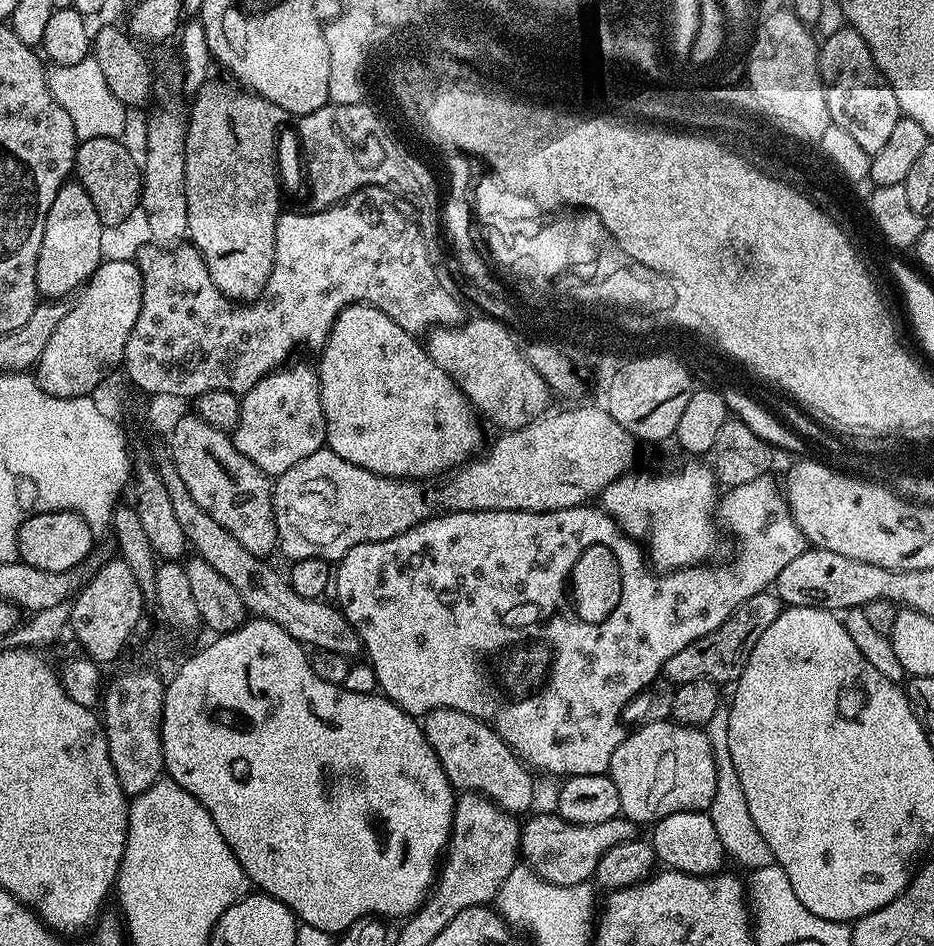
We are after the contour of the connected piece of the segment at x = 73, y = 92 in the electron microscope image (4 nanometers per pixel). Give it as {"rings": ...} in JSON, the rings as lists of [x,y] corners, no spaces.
{"rings":[[[89,58],[74,62],[74,66],[52,66],[47,69],[47,73],[50,94],[70,116],[77,141],[123,137],[125,106],[118,102],[118,98],[114,98],[110,86],[106,86],[106,78],[96,60]]]}

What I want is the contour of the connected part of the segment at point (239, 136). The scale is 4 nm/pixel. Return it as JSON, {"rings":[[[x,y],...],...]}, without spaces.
{"rings":[[[215,78],[198,89],[191,97],[192,109],[186,116],[184,129],[184,193],[186,194],[186,222],[188,223],[187,239],[199,250],[206,262],[206,270],[210,270],[210,278],[214,278],[214,286],[222,290],[222,294],[233,302],[251,302],[260,297],[262,290],[270,276],[272,262],[274,260],[274,230],[282,211],[280,194],[282,187],[280,177],[277,175],[276,141],[282,128],[286,124],[286,114],[274,102],[257,96],[255,92],[247,91],[235,83],[223,84]]]}

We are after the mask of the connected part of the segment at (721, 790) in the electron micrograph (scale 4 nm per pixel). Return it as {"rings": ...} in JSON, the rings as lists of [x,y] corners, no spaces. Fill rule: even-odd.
{"rings":[[[720,707],[706,725],[708,741],[714,750],[716,759],[716,785],[712,805],[707,808],[710,819],[714,822],[714,830],[718,830],[718,838],[722,841],[724,855],[729,861],[741,864],[747,870],[755,870],[774,863],[772,851],[758,834],[758,826],[754,826],[754,818],[750,818],[750,806],[746,806],[746,794],[742,794],[742,782],[738,779],[738,770],[734,770],[734,762],[730,758],[730,738],[728,737],[728,710]]]}

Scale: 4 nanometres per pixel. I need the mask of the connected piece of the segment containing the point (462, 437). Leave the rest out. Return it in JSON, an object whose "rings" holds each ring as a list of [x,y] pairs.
{"rings":[[[351,304],[340,311],[334,326],[328,331],[328,341],[318,352],[318,356],[320,356],[318,375],[320,377],[322,414],[326,418],[326,434],[328,435],[326,447],[334,454],[338,454],[338,458],[346,458],[346,462],[354,462],[354,466],[362,466],[362,470],[370,470],[374,474],[389,476],[395,480],[411,478],[423,481],[425,478],[439,477],[473,459],[481,451],[480,424],[476,421],[478,419],[477,413],[468,403],[463,392],[460,391],[460,387],[446,374],[446,370],[442,370],[442,366],[438,366],[434,362],[434,358],[430,358],[427,347],[421,341],[419,344],[416,340],[419,339],[413,333],[402,330],[402,326],[398,326],[398,322],[394,322],[394,318],[386,318],[386,314],[382,314],[382,310],[369,304]]]}

